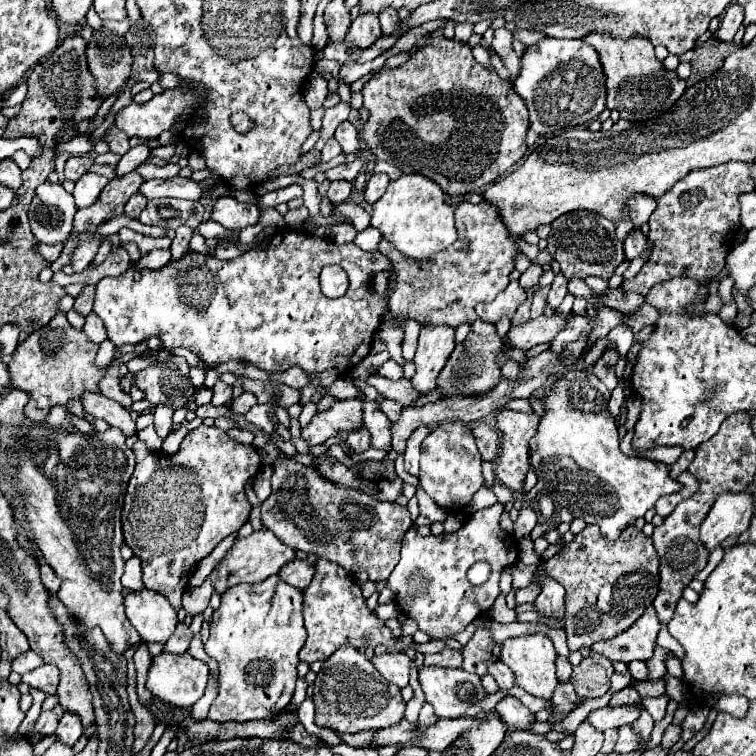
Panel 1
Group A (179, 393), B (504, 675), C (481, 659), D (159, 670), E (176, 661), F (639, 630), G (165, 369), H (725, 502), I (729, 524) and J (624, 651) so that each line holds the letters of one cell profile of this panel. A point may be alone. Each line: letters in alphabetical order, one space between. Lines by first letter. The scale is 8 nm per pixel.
A G
B
C
D E
F J
H I

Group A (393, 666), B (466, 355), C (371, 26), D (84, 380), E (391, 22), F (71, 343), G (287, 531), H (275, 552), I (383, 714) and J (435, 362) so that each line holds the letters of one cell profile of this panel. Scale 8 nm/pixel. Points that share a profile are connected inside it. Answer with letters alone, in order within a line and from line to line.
A
B
C
D F
E
G
H
I
J

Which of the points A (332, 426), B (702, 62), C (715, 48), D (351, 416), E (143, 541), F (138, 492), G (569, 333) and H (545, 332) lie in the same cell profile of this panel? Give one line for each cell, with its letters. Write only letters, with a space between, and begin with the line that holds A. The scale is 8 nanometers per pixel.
A D
B C
E F
G
H

